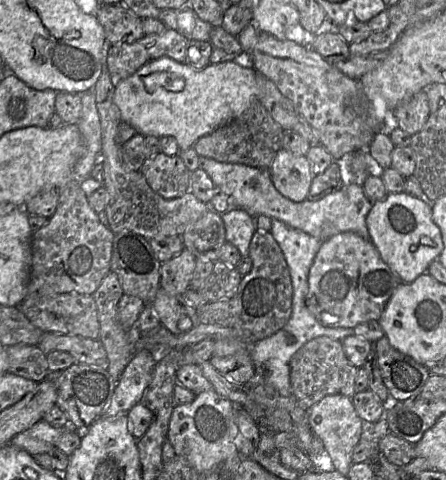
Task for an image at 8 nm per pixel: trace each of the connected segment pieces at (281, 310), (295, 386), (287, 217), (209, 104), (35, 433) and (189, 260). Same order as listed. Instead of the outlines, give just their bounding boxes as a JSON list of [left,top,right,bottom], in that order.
[[196,232,293,343],[290,337,358,411],[199,156,373,242],[114,57,258,151],[10,420,77,456],[160,249,197,295]]

